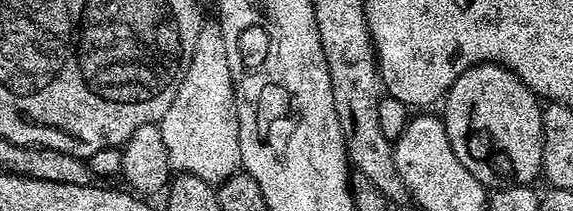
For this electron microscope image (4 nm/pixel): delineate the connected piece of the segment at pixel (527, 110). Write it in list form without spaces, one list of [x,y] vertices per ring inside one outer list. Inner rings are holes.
[[[482,63],[463,71],[443,98],[443,120],[459,163],[490,190],[536,182],[541,167],[542,102],[507,67]]]

